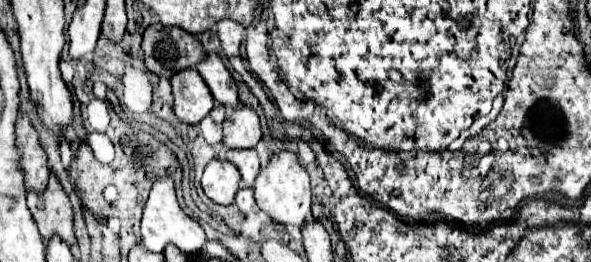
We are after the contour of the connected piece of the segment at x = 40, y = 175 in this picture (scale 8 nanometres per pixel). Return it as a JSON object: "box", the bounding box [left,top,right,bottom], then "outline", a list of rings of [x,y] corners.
{"box":[16,117,50,193],"outline":[[[24,117],[20,121],[16,135],[18,135],[16,147],[20,151],[20,171],[24,175],[24,191],[42,193],[46,189],[50,169],[48,169],[46,153],[42,151],[40,143],[38,143],[38,133],[30,125],[30,121]]]}

